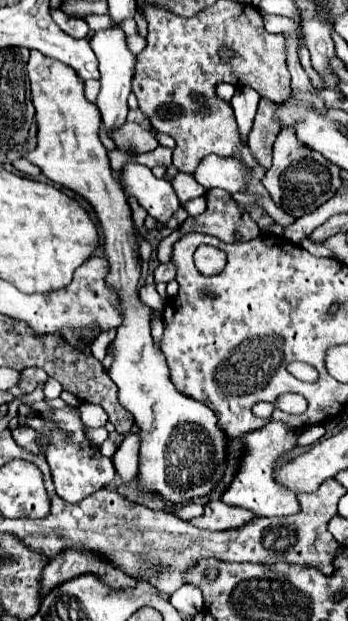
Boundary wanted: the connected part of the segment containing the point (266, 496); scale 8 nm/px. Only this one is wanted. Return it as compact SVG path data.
M270 422L264 430L256 430L252 434L246 434L244 436L246 454L242 458L240 472L236 474L232 486L224 492L222 502L248 508L248 510L256 512L258 516L290 516L290 514L296 514L296 510L300 508L296 496L272 478L272 472L276 468L276 460L282 454L286 454L290 448L296 446L296 438L298 438L298 432L290 430L290 428L286 430L286 426L282 422Z

